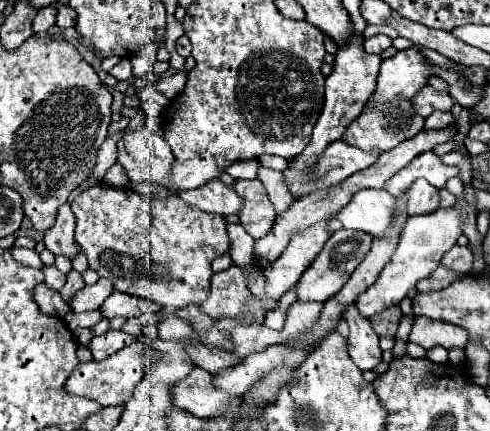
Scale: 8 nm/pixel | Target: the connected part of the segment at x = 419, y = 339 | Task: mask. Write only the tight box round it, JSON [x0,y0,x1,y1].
[409,317,467,349]

